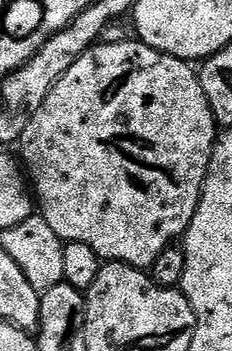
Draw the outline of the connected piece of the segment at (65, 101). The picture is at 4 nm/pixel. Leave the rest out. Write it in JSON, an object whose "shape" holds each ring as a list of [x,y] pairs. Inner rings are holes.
{"shape":[[[132,38],[112,44],[98,43],[85,54],[81,54],[81,58],[77,58],[77,62],[73,62],[73,66],[65,70],[65,74],[56,82],[53,90],[49,90],[45,102],[41,102],[37,114],[33,114],[33,118],[25,126],[18,147],[23,148],[21,160],[33,185],[38,215],[42,216],[45,222],[49,222],[53,234],[57,234],[68,244],[85,242],[85,246],[97,250],[99,259],[104,262],[128,264],[147,270],[157,262],[161,250],[172,247],[192,224],[193,214],[203,196],[203,183],[207,177],[216,139],[215,115],[205,98],[205,90],[201,90],[198,71],[188,61],[178,60],[167,52],[153,50],[142,40]]]}

